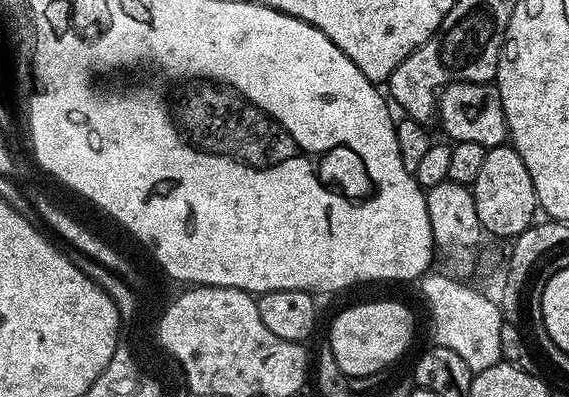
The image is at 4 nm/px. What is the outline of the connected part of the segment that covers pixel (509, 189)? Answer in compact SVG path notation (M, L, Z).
M512 146L490 148L483 158L483 167L479 169L479 178L472 184L475 206L479 222L486 233L493 236L515 238L520 232L526 232L538 215L539 205L531 174L523 166L523 158Z

